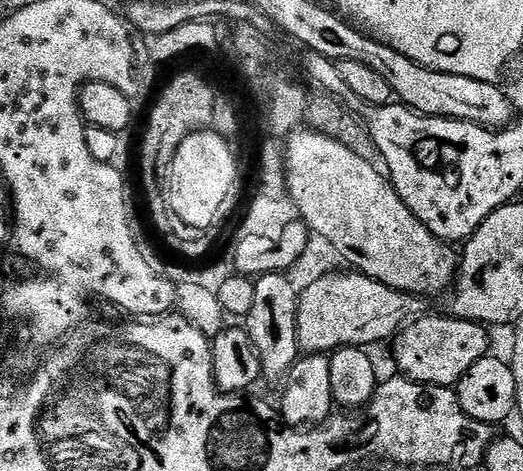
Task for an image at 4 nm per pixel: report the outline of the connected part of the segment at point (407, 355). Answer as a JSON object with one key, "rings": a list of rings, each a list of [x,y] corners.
{"rings":[[[430,314],[409,322],[396,335],[394,339],[394,345],[396,345],[396,366],[400,369],[397,371],[403,377],[409,378],[411,382],[421,382],[427,386],[447,386],[452,388],[462,380],[462,376],[466,376],[466,372],[470,372],[470,368],[474,368],[474,364],[478,364],[478,360],[482,360],[489,353],[489,331],[479,322],[467,322],[464,318],[451,316],[439,318],[436,314]]]}

